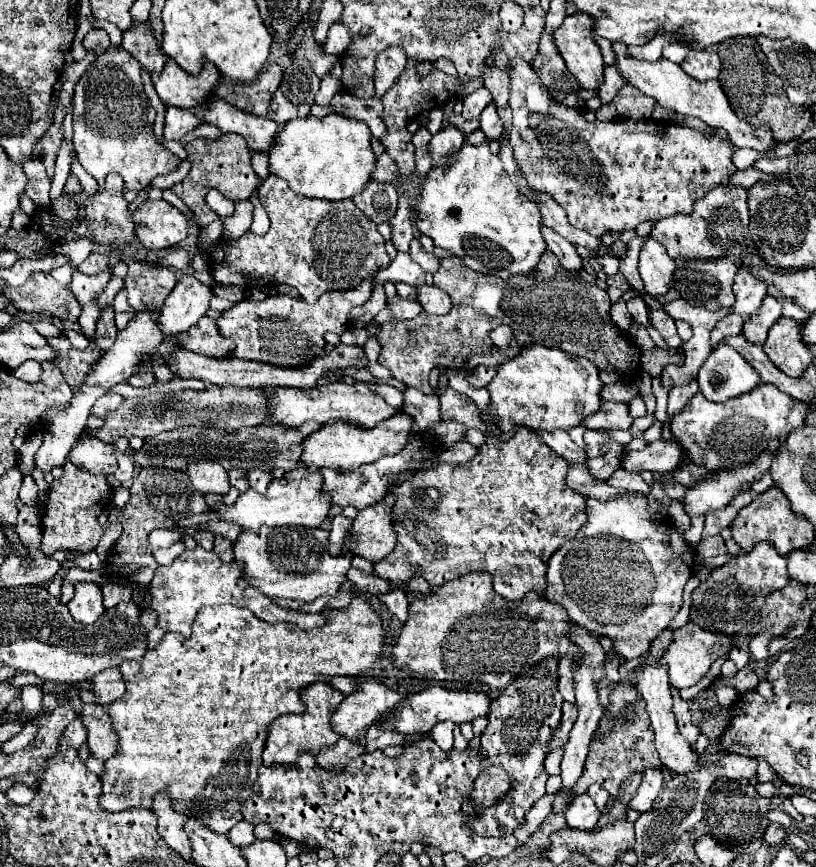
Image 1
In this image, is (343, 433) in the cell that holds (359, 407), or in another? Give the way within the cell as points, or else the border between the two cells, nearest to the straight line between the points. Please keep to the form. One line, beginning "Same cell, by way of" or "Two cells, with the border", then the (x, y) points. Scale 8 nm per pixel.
Two cells, with the border (321, 425), (339, 420), (359, 426), (360, 428), (372, 429), (378, 422), (393, 418), (401, 411)

